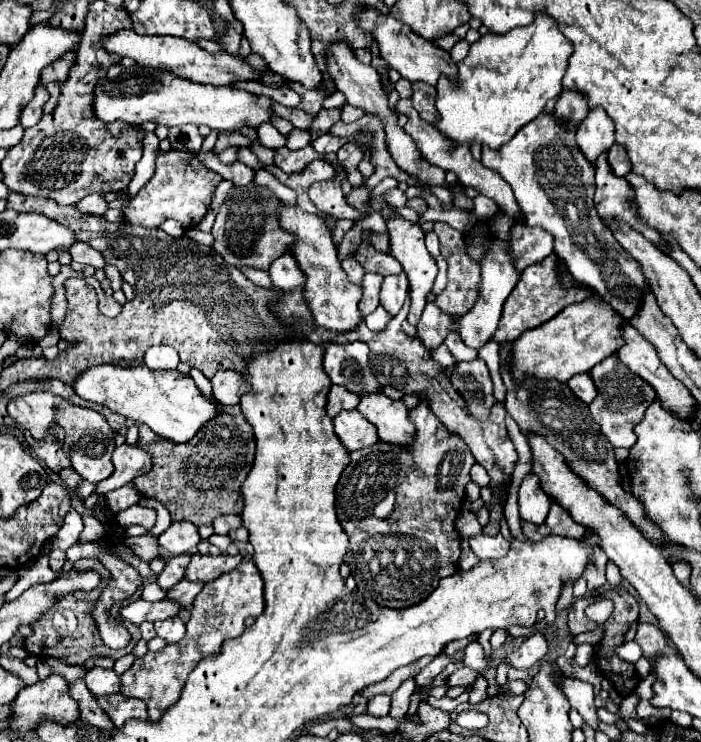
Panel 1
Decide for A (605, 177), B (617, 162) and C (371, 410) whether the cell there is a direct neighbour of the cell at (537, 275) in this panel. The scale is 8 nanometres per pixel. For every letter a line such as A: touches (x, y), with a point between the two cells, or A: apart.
A: apart
B: apart
C: apart

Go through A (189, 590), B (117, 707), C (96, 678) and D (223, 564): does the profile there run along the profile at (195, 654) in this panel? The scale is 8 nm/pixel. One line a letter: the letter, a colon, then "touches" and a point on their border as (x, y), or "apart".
A: touches (197, 594)
B: touches (140, 701)
C: touches (120, 683)
D: touches (225, 572)

